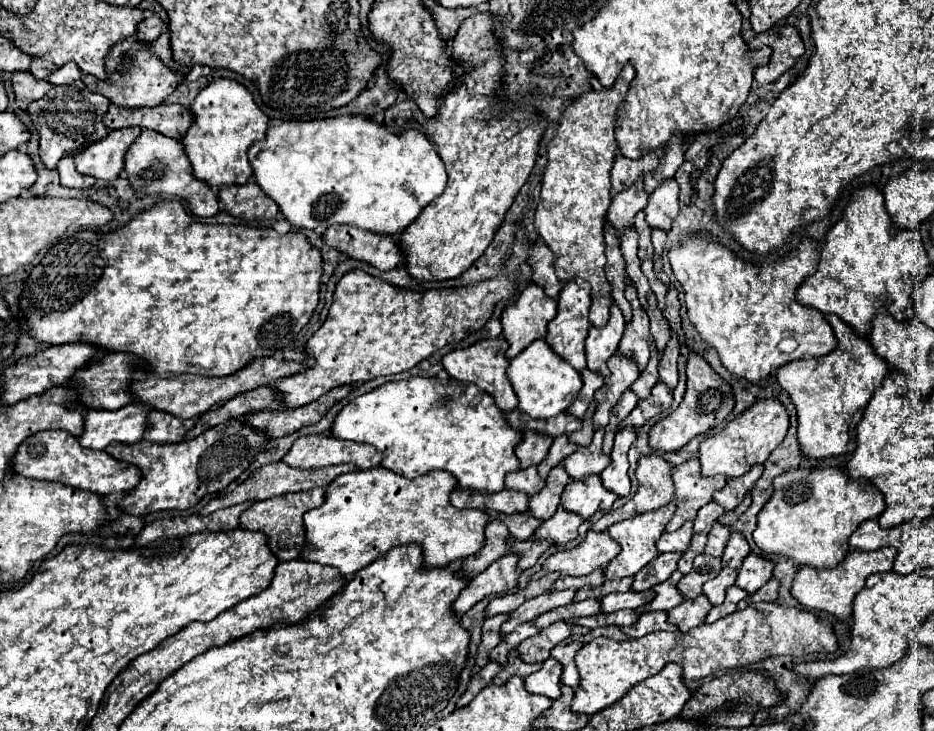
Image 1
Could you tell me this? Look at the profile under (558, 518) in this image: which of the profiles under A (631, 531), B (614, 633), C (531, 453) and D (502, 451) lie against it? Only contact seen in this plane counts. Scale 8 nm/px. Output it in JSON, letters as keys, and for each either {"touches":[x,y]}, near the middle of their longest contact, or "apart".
{"A":"apart","B":"apart","C":"apart","D":"apart"}

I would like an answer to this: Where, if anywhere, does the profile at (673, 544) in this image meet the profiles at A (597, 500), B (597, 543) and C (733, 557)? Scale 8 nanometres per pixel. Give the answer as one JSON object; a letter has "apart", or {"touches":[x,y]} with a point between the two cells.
{"A":"apart","B":"apart","C":"apart"}

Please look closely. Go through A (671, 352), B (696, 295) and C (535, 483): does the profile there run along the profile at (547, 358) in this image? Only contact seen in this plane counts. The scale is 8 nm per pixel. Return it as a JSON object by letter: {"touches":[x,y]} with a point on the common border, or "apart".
{"A":"apart","B":"apart","C":"apart"}

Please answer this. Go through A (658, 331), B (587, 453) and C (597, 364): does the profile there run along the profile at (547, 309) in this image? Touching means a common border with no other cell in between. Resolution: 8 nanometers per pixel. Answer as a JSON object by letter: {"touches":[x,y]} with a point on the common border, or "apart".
{"A":"apart","B":"apart","C":"apart"}

